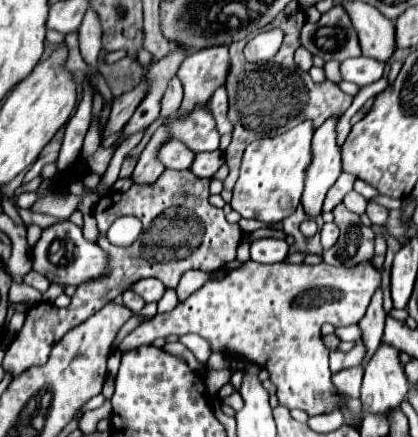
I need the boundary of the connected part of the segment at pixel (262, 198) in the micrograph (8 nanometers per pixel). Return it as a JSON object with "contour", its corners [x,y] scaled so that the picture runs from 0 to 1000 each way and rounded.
{"contour":[[[725,277],[711,291],[663,309],[605,323],[581,355],[577,396],[557,428],[553,474],[577,497],[620,501],[629,510],[663,510],[701,492],[725,442],[725,410],[734,378],[744,378],[744,318],[754,291],[744,277]]]}

